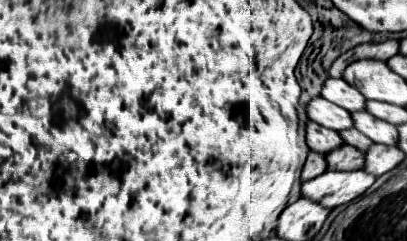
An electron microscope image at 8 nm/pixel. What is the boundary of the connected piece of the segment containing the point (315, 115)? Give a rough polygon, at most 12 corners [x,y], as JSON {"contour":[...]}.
{"contour":[[314,98],[306,106],[312,122],[344,130],[352,128],[350,112]]}

